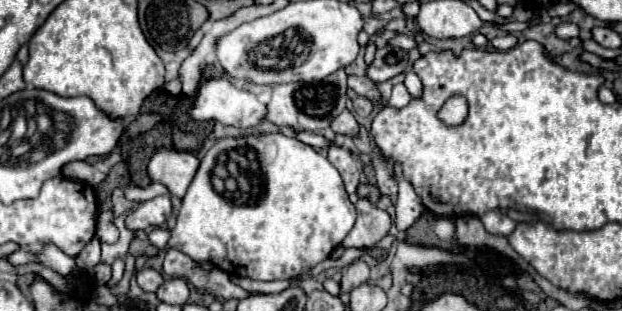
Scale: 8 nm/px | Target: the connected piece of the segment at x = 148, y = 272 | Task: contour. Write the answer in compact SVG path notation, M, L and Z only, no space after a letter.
M140 269L136 275L136 281L144 291L156 291L164 281L164 277L154 269Z

